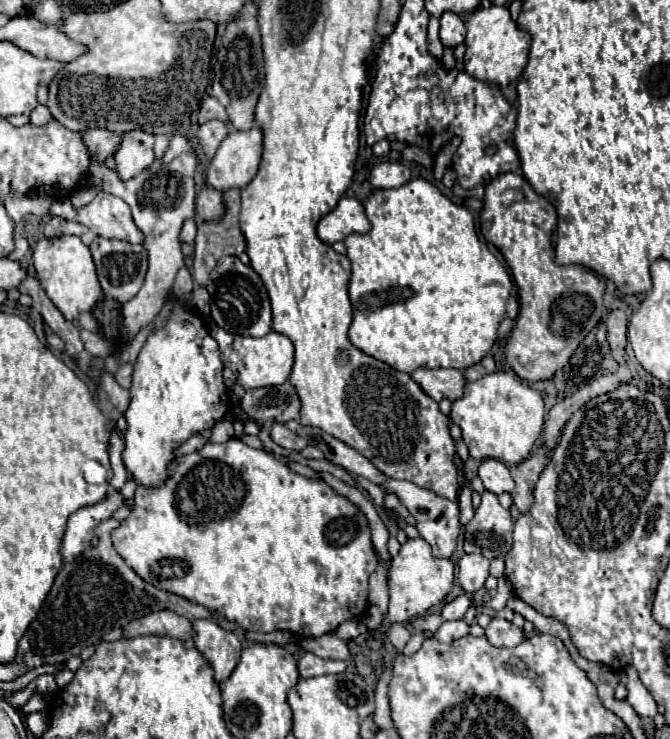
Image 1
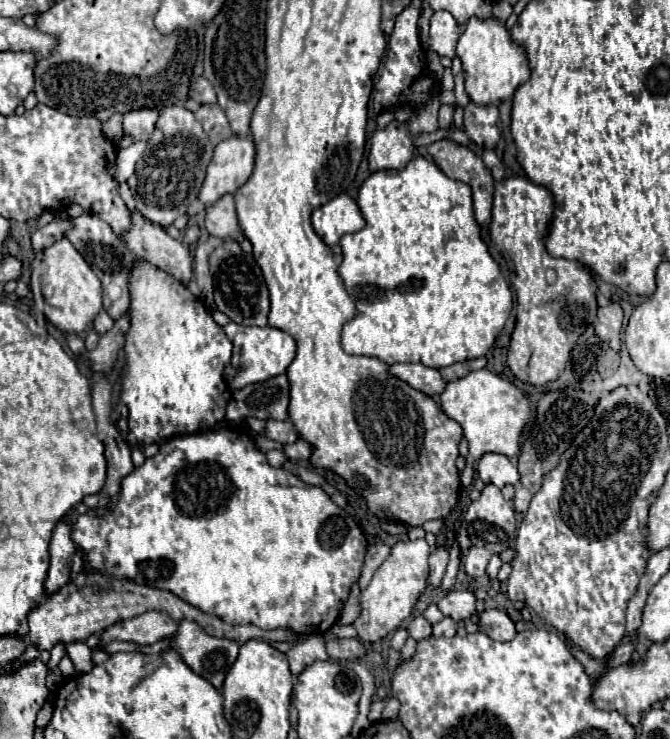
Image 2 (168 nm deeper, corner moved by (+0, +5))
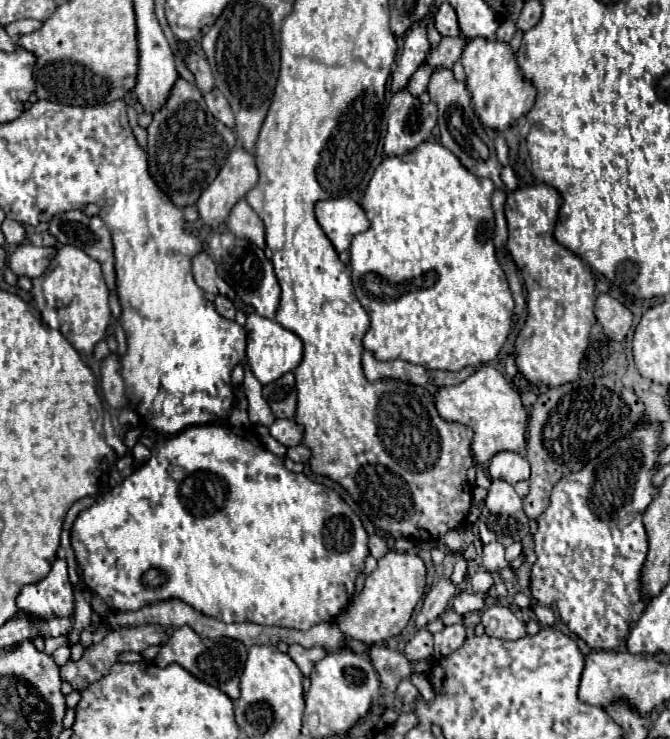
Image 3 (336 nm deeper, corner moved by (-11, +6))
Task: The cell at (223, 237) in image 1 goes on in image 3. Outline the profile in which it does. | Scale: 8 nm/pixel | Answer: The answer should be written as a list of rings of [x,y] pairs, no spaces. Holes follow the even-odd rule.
[[[218,296],[218,298],[214,300],[214,306],[216,306],[216,310],[220,312],[220,316],[224,316],[226,320],[234,320],[234,316],[236,316],[236,308],[234,308],[234,304],[232,304],[228,298]]]

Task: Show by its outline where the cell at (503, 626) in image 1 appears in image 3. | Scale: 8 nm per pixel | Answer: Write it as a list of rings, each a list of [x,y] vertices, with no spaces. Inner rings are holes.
[[[492,606],[482,612],[482,626],[488,636],[502,638],[502,640],[518,640],[526,636],[526,624],[520,622],[510,608]]]

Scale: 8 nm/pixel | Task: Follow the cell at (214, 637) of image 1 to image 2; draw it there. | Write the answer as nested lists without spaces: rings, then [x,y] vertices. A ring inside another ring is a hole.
[[[183,619],[179,623],[173,645],[181,659],[201,677],[205,677],[213,687],[221,689],[225,673],[235,663],[239,653],[239,643],[231,639],[219,639],[207,635],[203,627],[195,621]]]

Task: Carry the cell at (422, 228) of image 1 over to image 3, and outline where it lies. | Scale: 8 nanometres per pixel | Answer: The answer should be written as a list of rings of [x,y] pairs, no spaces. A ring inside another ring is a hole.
[[[426,140],[404,156],[386,156],[380,162],[380,166],[376,168],[376,172],[362,196],[362,204],[360,204],[372,226],[366,232],[354,236],[354,240],[350,244],[350,268],[352,268],[354,294],[356,294],[358,302],[362,304],[362,308],[366,310],[366,314],[370,316],[370,328],[362,342],[364,342],[364,348],[372,350],[378,360],[402,358],[406,362],[424,366],[428,370],[460,372],[466,366],[480,366],[498,356],[498,352],[502,350],[502,346],[512,330],[514,300],[512,300],[512,292],[508,288],[506,274],[504,274],[500,262],[496,260],[496,252],[494,252],[494,228],[496,226],[494,226],[494,210],[490,206],[492,192],[494,192],[492,180],[480,178],[480,176],[474,176],[472,172],[468,172],[460,164],[460,160],[448,148],[444,148],[440,142]]]

